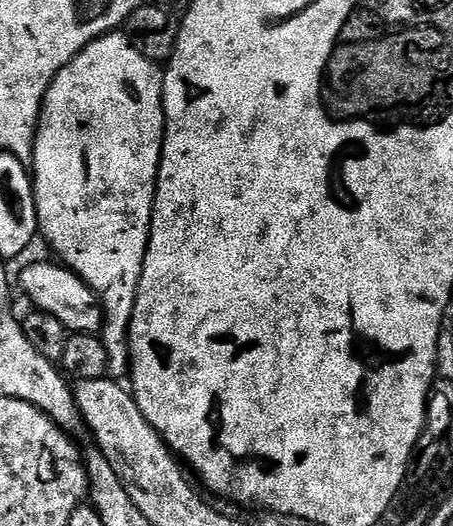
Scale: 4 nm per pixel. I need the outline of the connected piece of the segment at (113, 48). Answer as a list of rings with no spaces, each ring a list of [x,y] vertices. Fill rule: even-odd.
[[[125,32],[105,33],[96,38],[91,45],[85,45],[68,64],[56,75],[42,100],[42,113],[38,117],[38,130],[34,136],[34,155],[32,158],[32,180],[34,183],[34,202],[38,212],[38,231],[41,240],[46,240],[54,248],[54,253],[65,268],[71,269],[88,288],[96,294],[104,314],[105,332],[110,332],[116,340],[125,342],[130,332],[130,320],[138,294],[140,275],[144,267],[144,255],[150,238],[150,224],[154,214],[154,196],[158,186],[158,168],[162,162],[162,144],[166,134],[166,116],[162,106],[163,70],[150,61]]]

